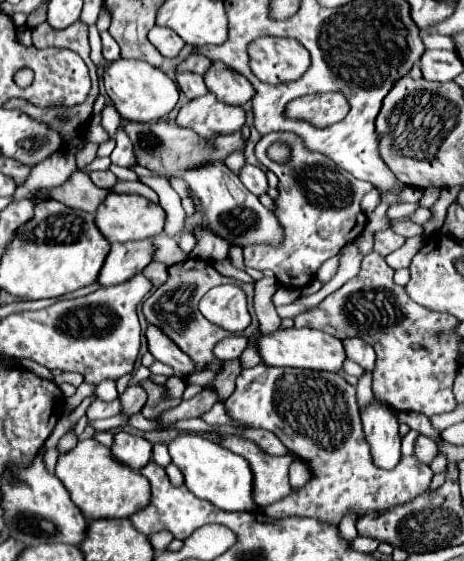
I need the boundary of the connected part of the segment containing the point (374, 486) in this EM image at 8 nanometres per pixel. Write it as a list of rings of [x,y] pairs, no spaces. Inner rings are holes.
[[[257,364],[243,368],[237,376],[237,388],[229,400],[225,400],[225,406],[237,422],[271,430],[303,462],[311,464],[313,478],[305,488],[263,508],[271,518],[311,516],[339,524],[347,510],[355,514],[367,514],[369,510],[381,512],[413,500],[431,484],[431,468],[415,456],[403,456],[395,470],[379,470],[373,466],[369,444],[361,428],[355,388],[339,374]]]

